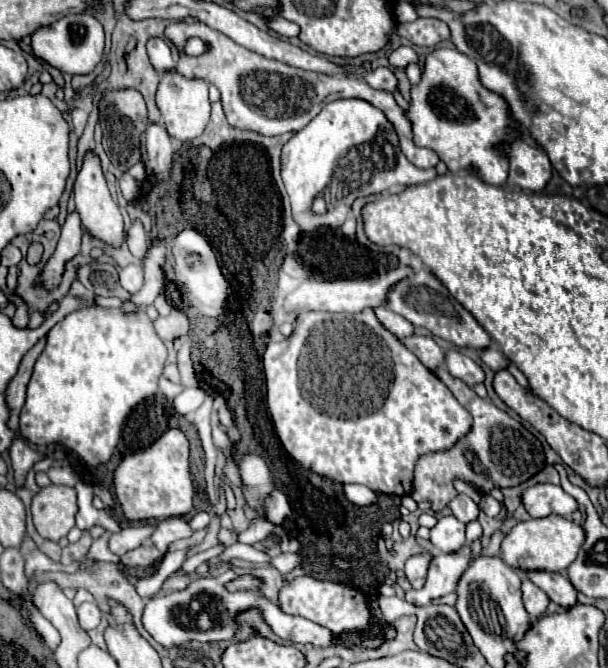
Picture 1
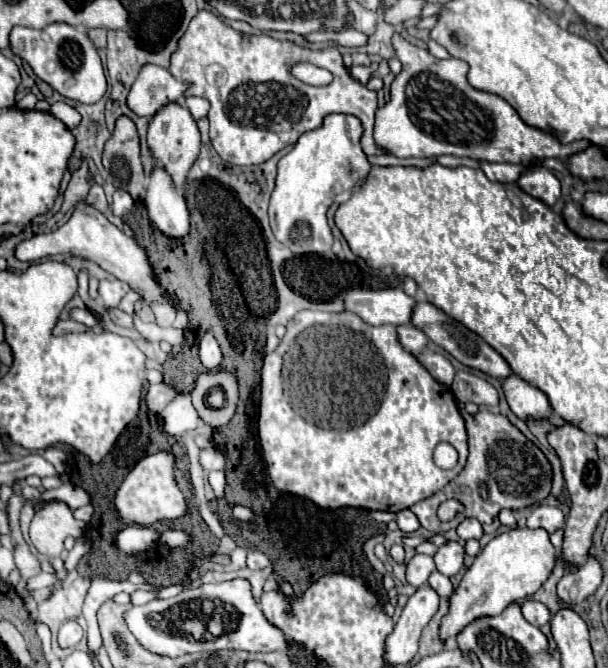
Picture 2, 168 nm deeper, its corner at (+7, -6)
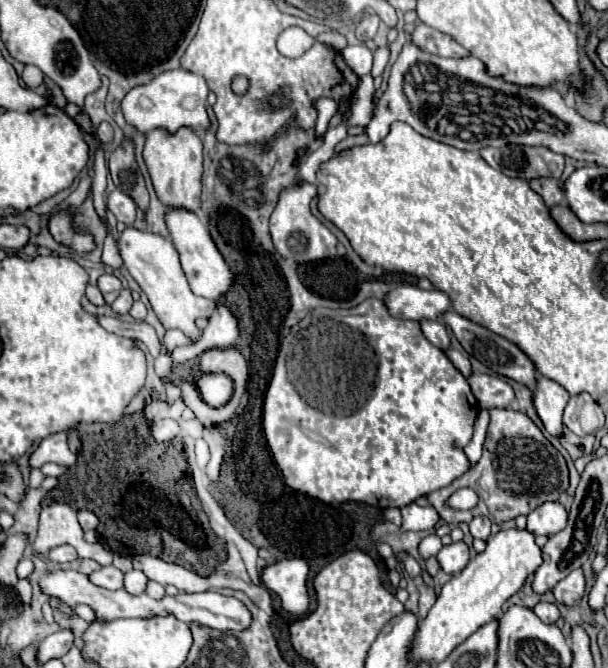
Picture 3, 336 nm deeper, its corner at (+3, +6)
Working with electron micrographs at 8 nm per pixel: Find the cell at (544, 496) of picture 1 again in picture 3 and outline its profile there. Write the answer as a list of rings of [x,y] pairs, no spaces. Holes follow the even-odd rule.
[[[545,502],[537,506],[531,514],[527,514],[527,528],[535,532],[535,536],[553,536],[563,530],[567,524],[567,510],[561,502]]]

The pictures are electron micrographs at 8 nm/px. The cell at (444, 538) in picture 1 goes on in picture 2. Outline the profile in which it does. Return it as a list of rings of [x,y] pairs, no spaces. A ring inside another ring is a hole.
[[[449,542],[449,544],[441,546],[439,552],[435,554],[437,570],[447,578],[455,576],[463,568],[463,556],[465,556],[465,550],[457,542]]]

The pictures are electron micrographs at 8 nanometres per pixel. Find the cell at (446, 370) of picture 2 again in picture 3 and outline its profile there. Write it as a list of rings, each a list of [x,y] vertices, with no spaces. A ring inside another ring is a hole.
[[[447,348],[445,354],[447,354],[447,358],[453,362],[453,366],[455,366],[463,376],[469,376],[469,374],[471,374],[471,364],[469,364],[469,360],[467,360],[459,350]]]

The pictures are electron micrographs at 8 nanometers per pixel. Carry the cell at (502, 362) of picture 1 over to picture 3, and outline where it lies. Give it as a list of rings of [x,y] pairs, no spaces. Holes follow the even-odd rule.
[[[537,376],[537,382],[531,392],[533,392],[533,406],[539,414],[545,430],[551,436],[559,436],[561,426],[563,426],[561,414],[563,414],[563,408],[567,406],[567,400],[569,400],[567,390],[545,376]]]

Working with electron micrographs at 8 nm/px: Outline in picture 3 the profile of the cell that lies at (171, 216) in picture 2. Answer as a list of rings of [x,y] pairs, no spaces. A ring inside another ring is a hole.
[[[167,206],[165,208],[165,224],[169,228],[173,246],[179,252],[181,266],[189,278],[191,292],[195,296],[203,296],[203,298],[211,298],[211,300],[217,300],[221,294],[225,294],[233,282],[233,272],[229,270],[223,256],[219,254],[219,250],[217,250],[217,246],[209,234],[209,230],[201,222],[201,218],[191,210]]]

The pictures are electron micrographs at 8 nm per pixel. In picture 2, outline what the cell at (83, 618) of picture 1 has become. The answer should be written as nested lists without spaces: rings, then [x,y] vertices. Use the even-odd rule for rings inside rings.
[[[75,620],[65,622],[57,634],[57,642],[61,648],[73,648],[79,644],[81,638],[83,638],[83,630]]]

